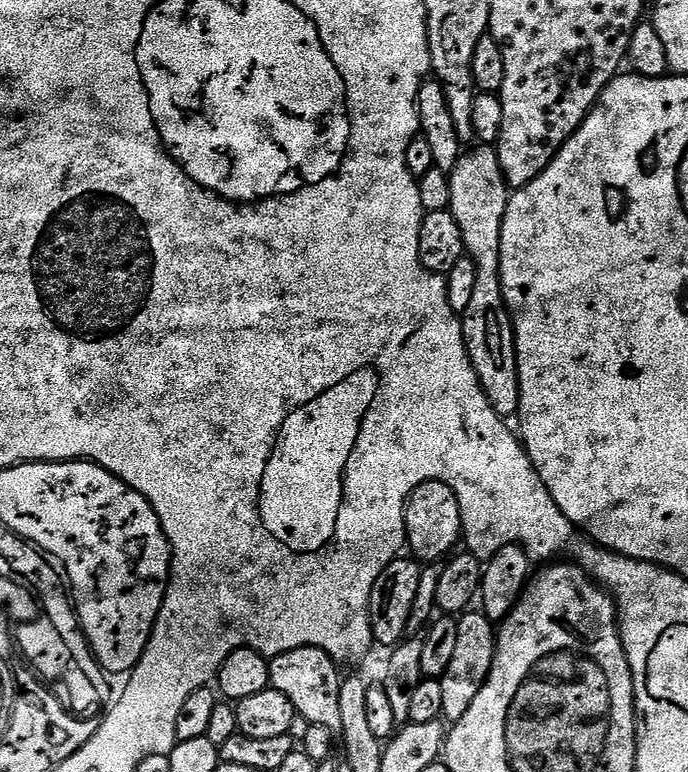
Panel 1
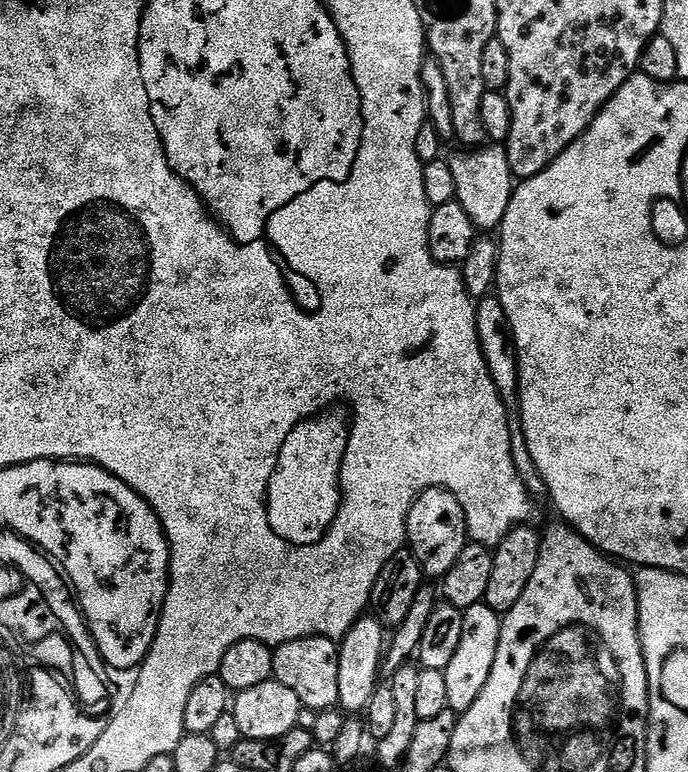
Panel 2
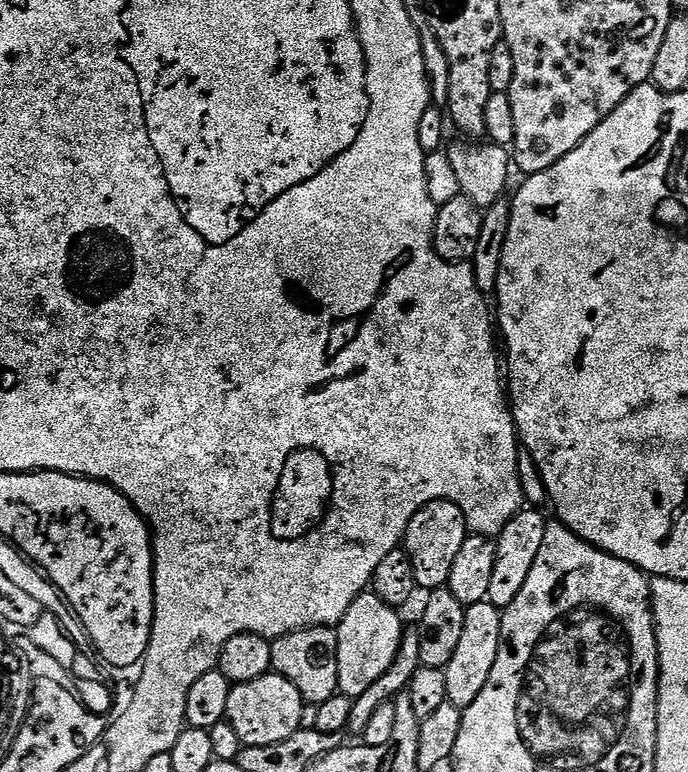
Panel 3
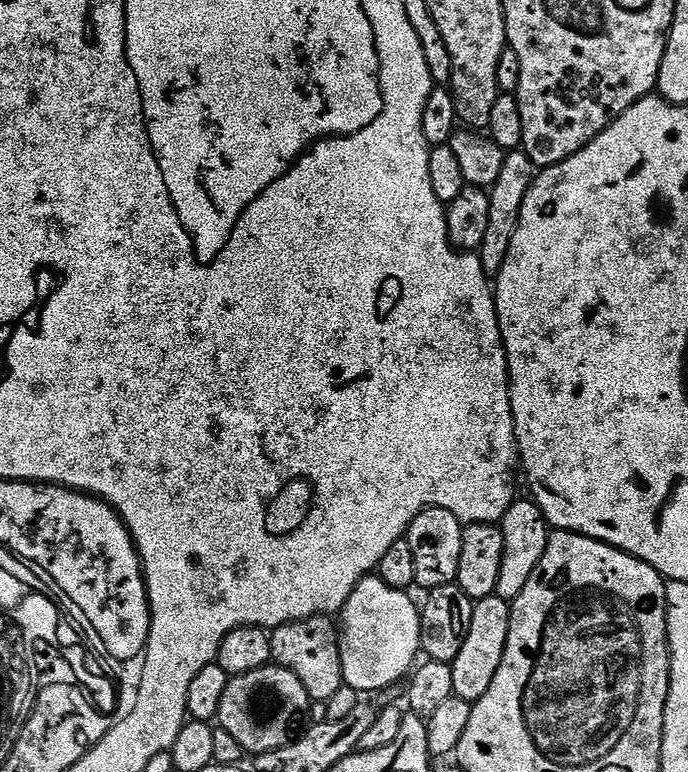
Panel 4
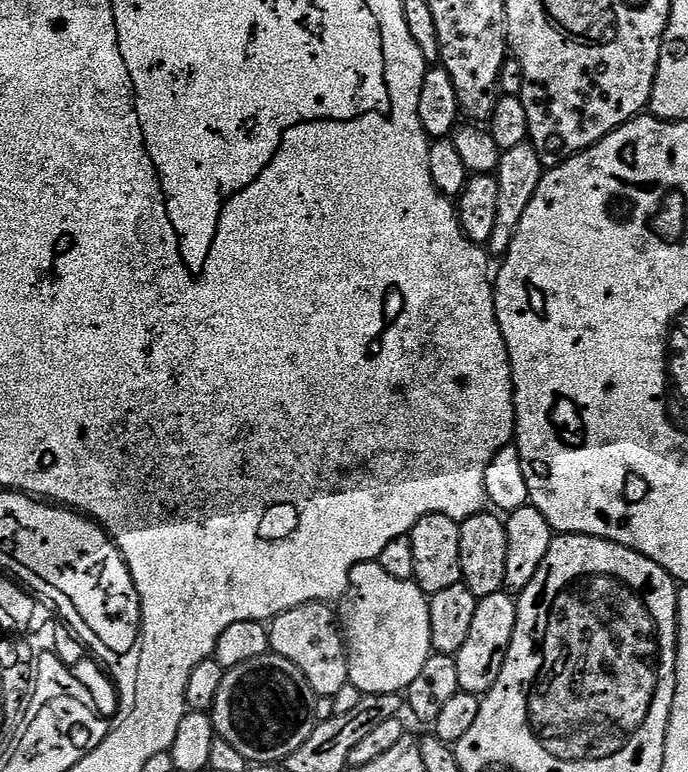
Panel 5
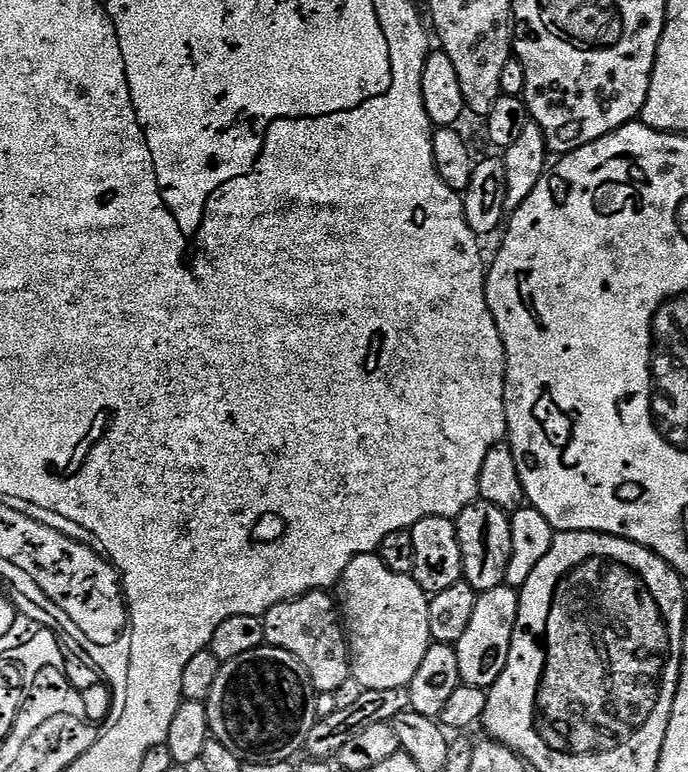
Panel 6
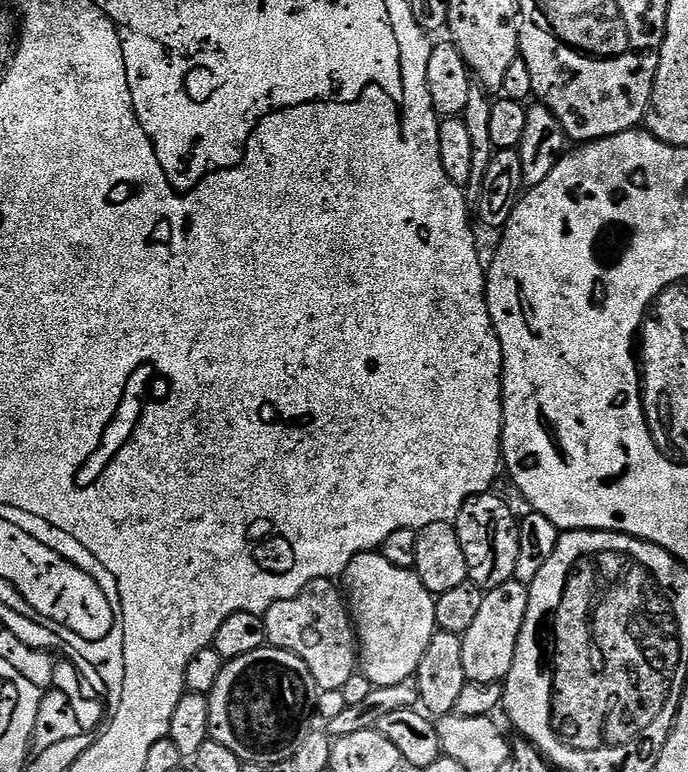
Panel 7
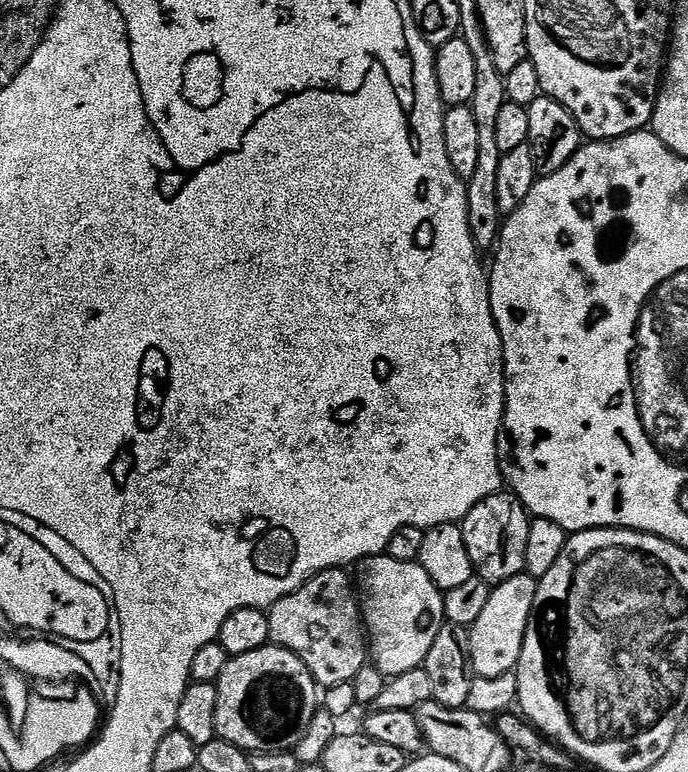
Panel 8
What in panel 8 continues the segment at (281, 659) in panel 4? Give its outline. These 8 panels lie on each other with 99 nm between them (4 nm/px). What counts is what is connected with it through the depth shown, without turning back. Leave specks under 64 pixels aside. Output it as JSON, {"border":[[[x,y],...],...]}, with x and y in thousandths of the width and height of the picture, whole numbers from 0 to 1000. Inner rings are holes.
{"border":[[[475,736],[459,746],[452,746],[430,767],[413,772],[404,781],[388,789],[392,806],[391,830],[400,838],[422,842],[451,868],[467,892],[488,891],[493,886],[510,887],[513,878],[538,855],[538,834],[532,828],[532,815],[526,802],[526,788],[520,781],[520,767],[515,751],[504,746],[500,736]]]}

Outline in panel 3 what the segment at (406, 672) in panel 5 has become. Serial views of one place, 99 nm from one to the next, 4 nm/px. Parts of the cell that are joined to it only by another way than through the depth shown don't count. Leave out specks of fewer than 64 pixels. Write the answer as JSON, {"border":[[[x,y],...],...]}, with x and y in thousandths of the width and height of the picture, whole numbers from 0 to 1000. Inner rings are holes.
{"border":[[[531,764],[520,775],[515,775],[515,780],[509,780],[509,790],[503,790],[494,807],[487,810],[493,895],[499,900],[513,904],[525,902],[538,887],[549,883],[549,878],[555,878],[555,873],[561,873],[561,868],[567,868],[590,817],[581,797],[577,789],[555,780],[555,775],[549,775],[539,764]]]}

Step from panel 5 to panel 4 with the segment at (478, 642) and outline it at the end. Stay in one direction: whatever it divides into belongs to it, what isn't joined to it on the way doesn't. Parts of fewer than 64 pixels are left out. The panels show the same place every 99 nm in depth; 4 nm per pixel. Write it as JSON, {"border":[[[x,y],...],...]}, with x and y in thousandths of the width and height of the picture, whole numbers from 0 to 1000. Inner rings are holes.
{"border":[[[719,769],[688,781],[683,811],[672,832],[672,842],[666,842],[666,852],[660,852],[656,859],[660,873],[657,900],[669,907],[690,909],[703,903],[706,894],[712,894],[712,883],[718,883],[718,873],[724,873],[724,863],[735,842],[743,794],[740,778]]]}

